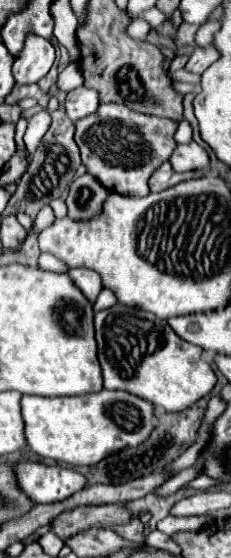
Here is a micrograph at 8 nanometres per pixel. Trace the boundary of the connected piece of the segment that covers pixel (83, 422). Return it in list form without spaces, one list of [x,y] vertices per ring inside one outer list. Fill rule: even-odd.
[[[102,388],[100,392],[70,398],[22,396],[20,406],[28,446],[42,458],[52,458],[72,466],[98,464],[112,452],[126,446],[138,446],[154,428],[152,404],[122,390]]]

